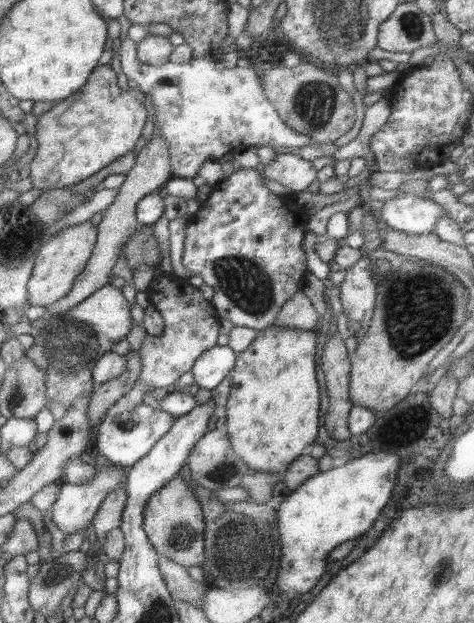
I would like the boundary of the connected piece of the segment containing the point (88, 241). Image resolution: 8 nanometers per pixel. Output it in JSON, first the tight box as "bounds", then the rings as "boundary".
{"bounds":[29,220,100,307],"boundary":[[[94,220],[64,228],[58,234],[52,234],[52,240],[40,249],[36,258],[36,265],[29,282],[29,302],[33,306],[48,307],[59,300],[66,299],[72,292],[76,279],[87,269],[88,263],[95,256],[95,249],[99,244],[100,228]]]}

